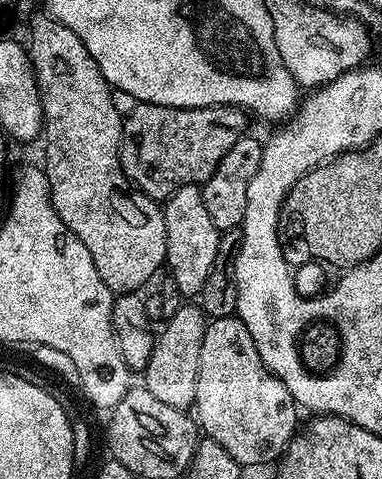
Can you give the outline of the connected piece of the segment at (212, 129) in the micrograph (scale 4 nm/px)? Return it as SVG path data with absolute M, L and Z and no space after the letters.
M140 102L123 120L119 163L132 186L156 200L166 200L177 188L199 186L221 164L225 152L237 144L247 126L248 111L238 106L173 108Z

